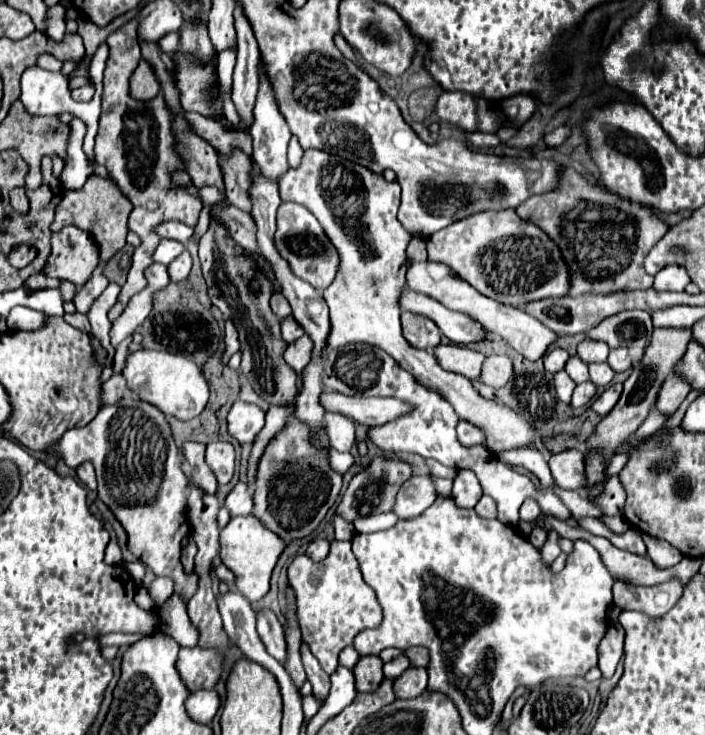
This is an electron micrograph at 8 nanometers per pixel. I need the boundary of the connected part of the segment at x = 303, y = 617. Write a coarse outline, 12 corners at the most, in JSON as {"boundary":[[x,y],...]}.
{"boundary":[[350,542],[288,568],[296,620],[326,674],[382,622]]}

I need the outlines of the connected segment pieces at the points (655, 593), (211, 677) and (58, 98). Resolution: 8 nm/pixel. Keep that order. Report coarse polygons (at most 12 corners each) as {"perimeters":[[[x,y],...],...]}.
{"perimeters":[[[614,580],[614,604],[666,614],[682,594],[678,580],[636,586]],[[182,648],[178,670],[190,692],[214,688],[226,654]],[[32,66],[22,74],[24,108],[36,116],[70,112],[87,126],[93,159],[100,94],[76,102],[62,72]]]}

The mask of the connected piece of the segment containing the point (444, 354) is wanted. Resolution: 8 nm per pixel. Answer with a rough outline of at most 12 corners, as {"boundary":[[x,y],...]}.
{"boundary":[[436,346],[446,370],[470,380],[480,376],[484,354],[458,346]]}

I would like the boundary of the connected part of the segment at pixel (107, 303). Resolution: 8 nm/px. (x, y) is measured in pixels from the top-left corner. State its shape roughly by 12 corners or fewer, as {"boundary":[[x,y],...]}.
{"boundary":[[110,282],[88,312],[96,360],[113,362],[108,310],[122,286]]}

